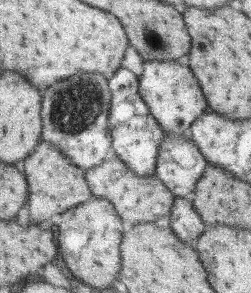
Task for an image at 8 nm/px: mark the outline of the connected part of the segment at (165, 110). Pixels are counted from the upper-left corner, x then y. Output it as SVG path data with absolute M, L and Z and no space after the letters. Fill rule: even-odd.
M143 58L142 61L144 72L139 77L139 92L144 103L149 107L150 113L165 133L189 134L192 123L208 108L204 92L194 72L177 61L158 61L157 59L147 61Z

